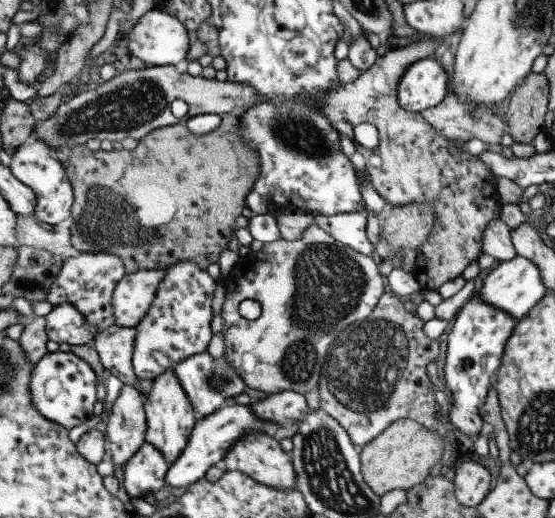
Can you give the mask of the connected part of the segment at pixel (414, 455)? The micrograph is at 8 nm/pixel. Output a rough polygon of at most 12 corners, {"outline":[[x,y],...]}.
{"outline":[[397,420],[360,454],[363,479],[379,495],[430,477],[445,441]]}

